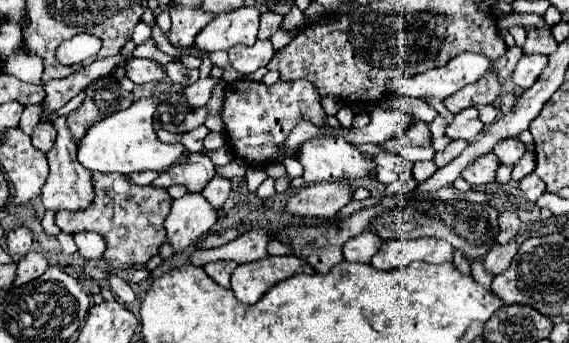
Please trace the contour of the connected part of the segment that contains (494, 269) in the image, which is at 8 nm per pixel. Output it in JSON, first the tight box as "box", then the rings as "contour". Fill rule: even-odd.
{"box":[484,236,522,276],"contour":[[[518,236],[516,240],[510,240],[506,246],[494,246],[494,248],[486,254],[486,258],[484,258],[486,270],[488,270],[490,274],[494,274],[494,276],[500,274],[500,272],[504,272],[504,270],[510,266],[514,254],[518,252],[520,240],[522,240],[522,236]]]}

